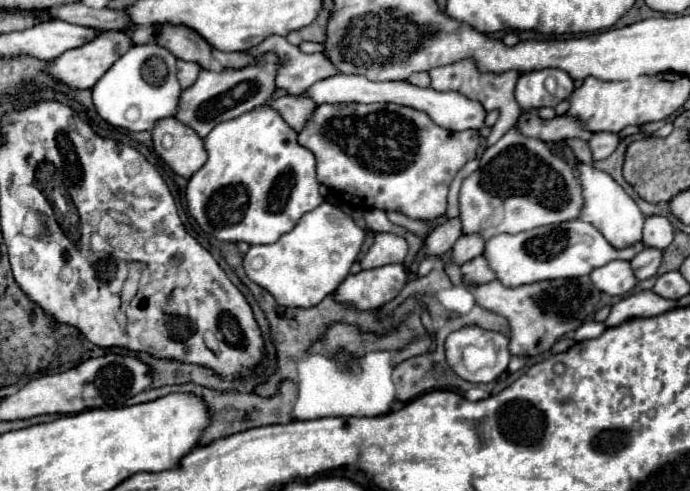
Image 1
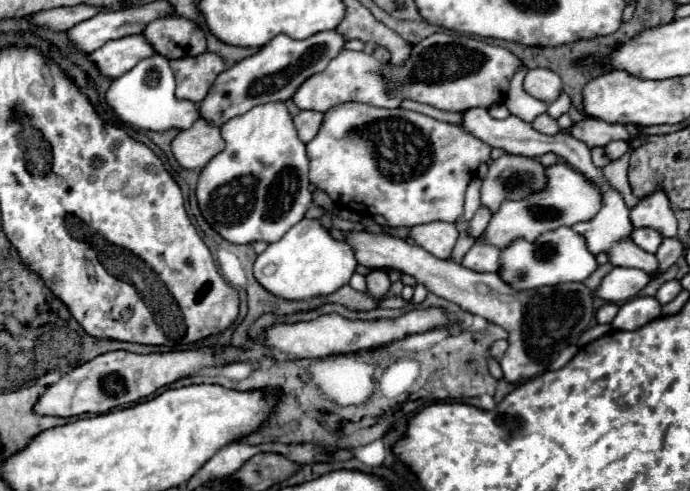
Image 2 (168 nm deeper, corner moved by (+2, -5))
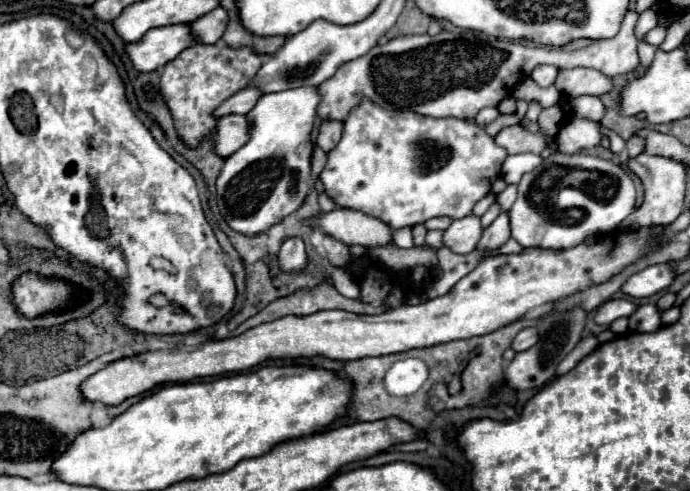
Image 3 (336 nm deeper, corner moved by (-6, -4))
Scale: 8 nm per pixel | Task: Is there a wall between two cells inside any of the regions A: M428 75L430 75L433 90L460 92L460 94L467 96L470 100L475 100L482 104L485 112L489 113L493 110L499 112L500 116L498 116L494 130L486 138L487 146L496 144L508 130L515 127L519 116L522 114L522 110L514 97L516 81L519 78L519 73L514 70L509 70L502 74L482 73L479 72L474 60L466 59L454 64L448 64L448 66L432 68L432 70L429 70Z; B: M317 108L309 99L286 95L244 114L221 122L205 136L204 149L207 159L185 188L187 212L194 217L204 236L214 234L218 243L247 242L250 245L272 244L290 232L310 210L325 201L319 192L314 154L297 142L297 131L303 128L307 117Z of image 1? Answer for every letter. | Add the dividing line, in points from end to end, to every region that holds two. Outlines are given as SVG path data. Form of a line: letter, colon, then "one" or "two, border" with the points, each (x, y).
A: one
B: two, border (265, 106), (269, 106), (274, 110), (296, 131)

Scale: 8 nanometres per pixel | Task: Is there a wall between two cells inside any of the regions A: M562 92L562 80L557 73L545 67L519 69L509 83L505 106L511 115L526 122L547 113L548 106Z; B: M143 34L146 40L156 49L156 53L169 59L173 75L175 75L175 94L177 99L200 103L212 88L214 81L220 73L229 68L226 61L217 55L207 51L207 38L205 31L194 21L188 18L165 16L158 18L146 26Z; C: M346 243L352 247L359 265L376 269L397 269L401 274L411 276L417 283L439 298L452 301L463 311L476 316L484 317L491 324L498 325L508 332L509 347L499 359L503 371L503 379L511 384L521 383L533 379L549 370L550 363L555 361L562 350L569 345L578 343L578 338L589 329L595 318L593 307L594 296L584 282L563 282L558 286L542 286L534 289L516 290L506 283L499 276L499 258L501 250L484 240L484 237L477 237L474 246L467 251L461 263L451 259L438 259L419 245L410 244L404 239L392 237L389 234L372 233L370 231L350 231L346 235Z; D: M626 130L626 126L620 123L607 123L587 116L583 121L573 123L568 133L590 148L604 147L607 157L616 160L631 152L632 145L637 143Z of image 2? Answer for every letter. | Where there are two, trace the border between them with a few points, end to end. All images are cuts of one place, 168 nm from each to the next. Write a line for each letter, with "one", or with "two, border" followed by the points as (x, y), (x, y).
A: two, border (527, 69), (522, 80), (522, 86), (533, 96), (546, 100), (549, 103)
B: two, border (206, 51), (196, 56), (182, 56), (169, 60)
C: two, border (460, 263), (466, 268), (478, 272), (498, 272)
D: two, border (631, 145), (625, 140), (617, 139), (603, 146)

